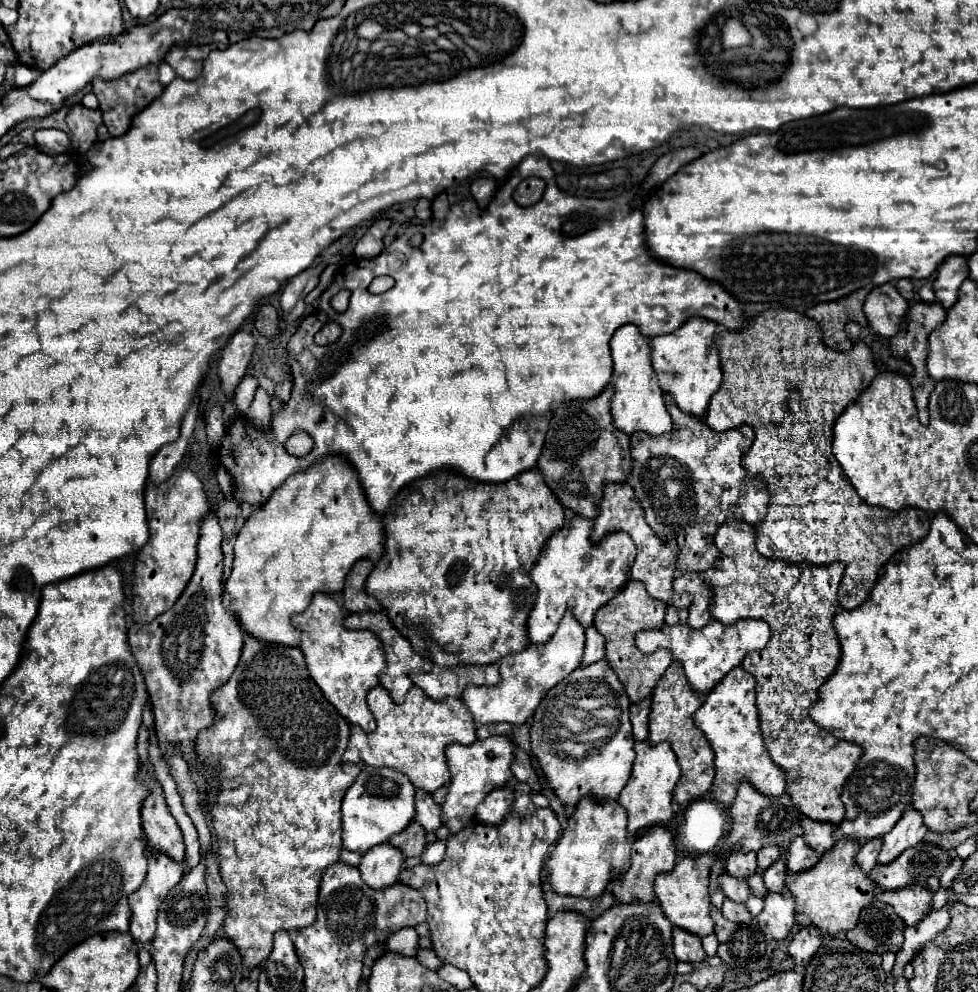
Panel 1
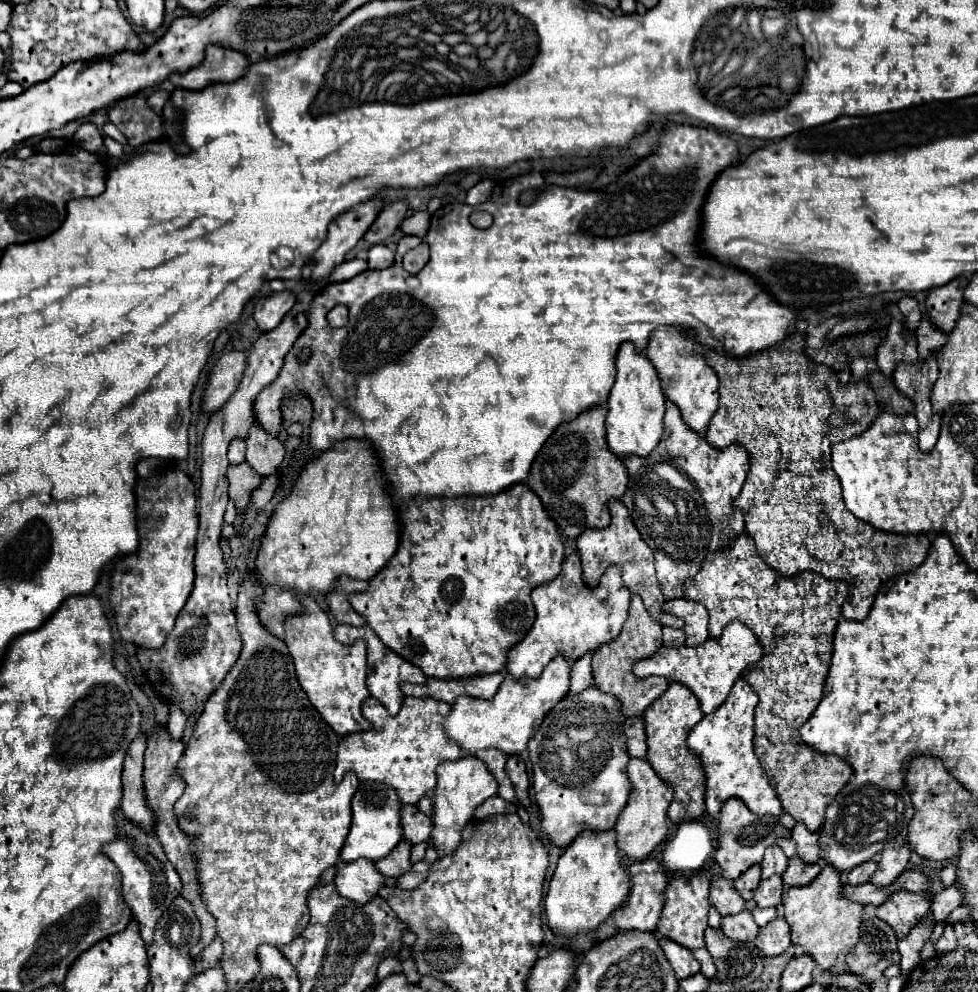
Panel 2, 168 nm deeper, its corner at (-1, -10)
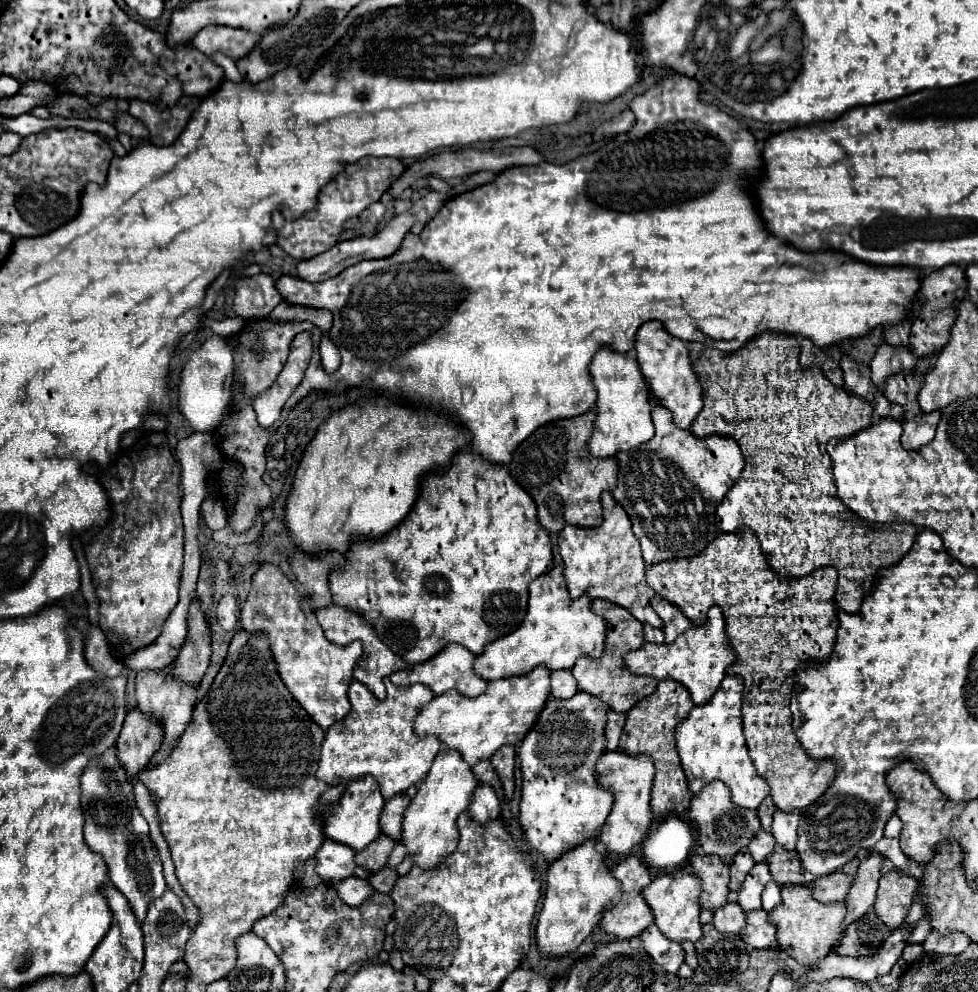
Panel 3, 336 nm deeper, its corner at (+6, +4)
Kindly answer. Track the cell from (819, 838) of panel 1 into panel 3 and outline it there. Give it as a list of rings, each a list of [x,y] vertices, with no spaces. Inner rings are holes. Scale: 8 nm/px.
[[[776,808],[776,812],[774,812],[772,834],[774,834],[776,842],[780,846],[784,846],[786,850],[794,850],[796,848],[800,820],[802,820],[800,812],[784,812],[780,808]]]

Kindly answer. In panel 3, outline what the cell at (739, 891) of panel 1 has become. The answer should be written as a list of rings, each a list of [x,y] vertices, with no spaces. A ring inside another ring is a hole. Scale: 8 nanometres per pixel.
[[[692,856],[690,858],[694,874],[702,878],[702,894],[700,894],[700,906],[702,908],[722,908],[722,904],[728,902],[728,864],[724,860],[718,860],[718,856]]]

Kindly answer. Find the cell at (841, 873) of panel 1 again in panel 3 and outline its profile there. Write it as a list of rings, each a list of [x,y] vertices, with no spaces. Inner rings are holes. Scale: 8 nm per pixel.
[[[790,884],[790,888],[782,886],[782,904],[778,904],[770,912],[770,922],[776,924],[776,940],[780,948],[784,948],[792,958],[796,958],[800,964],[810,966],[818,960],[826,958],[834,944],[842,936],[842,920],[846,918],[846,904],[834,902],[834,904],[822,904],[810,896],[810,886],[806,884]]]

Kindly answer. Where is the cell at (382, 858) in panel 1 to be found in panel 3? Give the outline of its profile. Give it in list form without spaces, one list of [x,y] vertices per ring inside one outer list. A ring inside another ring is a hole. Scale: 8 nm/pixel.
[[[324,840],[322,848],[316,854],[316,872],[326,884],[338,884],[344,878],[352,876],[356,870],[354,864],[356,852],[352,848],[346,848],[344,844],[338,844],[334,840]]]

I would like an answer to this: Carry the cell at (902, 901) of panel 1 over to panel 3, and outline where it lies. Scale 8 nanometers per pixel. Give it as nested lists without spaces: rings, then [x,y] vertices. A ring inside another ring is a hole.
[[[890,870],[880,878],[874,912],[890,930],[898,928],[908,916],[916,888],[918,888],[918,880],[898,870]]]

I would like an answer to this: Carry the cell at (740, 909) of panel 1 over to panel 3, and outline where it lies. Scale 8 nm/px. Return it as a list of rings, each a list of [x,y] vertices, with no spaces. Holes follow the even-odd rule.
[[[728,902],[726,906],[714,910],[714,922],[718,932],[738,934],[746,926],[746,912],[738,902]]]

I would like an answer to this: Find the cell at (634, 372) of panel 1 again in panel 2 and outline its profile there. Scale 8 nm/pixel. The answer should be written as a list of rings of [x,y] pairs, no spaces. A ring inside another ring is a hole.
[[[625,342],[617,352],[617,376],[609,394],[609,412],[607,412],[607,446],[613,454],[637,454],[649,456],[663,434],[663,414],[665,414],[665,396],[657,382],[657,372],[653,364],[639,352],[631,342]]]

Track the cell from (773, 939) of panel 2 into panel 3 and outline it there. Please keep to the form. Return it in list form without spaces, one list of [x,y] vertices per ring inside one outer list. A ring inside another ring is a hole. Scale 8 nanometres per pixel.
[[[754,910],[746,912],[748,924],[742,930],[742,940],[748,948],[770,948],[776,942],[776,928],[768,920],[768,912]]]

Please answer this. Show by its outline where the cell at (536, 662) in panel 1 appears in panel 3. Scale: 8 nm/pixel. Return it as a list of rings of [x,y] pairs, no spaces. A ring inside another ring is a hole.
[[[534,668],[526,676],[516,676],[514,680],[494,680],[488,688],[476,696],[468,698],[460,692],[446,692],[434,696],[414,722],[414,730],[438,736],[446,748],[458,750],[464,760],[474,766],[482,758],[490,758],[504,744],[518,744],[524,740],[526,732],[534,726],[544,702],[550,696],[550,672],[546,668]]]

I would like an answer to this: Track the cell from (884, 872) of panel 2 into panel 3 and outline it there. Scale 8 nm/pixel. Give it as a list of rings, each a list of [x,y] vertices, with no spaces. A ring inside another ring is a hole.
[[[870,852],[866,862],[860,862],[858,872],[854,876],[854,884],[846,896],[846,906],[848,906],[848,914],[844,920],[844,928],[858,920],[860,916],[864,916],[874,900],[876,900],[876,890],[878,890],[878,880],[882,876],[882,864],[884,864],[884,856],[880,852]]]

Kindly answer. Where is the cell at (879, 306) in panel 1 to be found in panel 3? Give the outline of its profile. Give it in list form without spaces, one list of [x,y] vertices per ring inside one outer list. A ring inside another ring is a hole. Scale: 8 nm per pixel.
[[[882,342],[878,346],[878,352],[874,354],[874,360],[870,362],[872,370],[872,382],[882,388],[886,376],[892,376],[902,370],[912,370],[916,366],[916,356],[908,346],[892,346],[888,342]]]

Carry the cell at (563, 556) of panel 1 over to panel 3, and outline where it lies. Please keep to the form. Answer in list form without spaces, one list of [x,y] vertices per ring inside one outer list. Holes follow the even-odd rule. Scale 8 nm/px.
[[[562,562],[556,564],[548,574],[530,582],[528,612],[522,626],[510,636],[488,644],[486,652],[476,658],[474,670],[486,680],[498,680],[528,674],[538,664],[546,664],[550,670],[572,668],[582,654],[598,658],[604,650],[606,620],[590,608],[590,602],[588,596],[570,598],[562,576]]]

